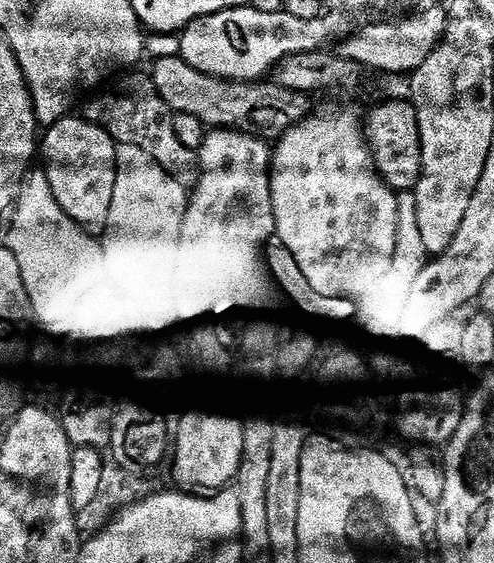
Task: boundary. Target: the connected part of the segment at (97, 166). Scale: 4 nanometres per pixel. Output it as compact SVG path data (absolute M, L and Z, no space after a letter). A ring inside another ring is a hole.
M68 115L62 117L57 123L46 126L41 137L41 161L47 164L45 179L49 187L53 187L53 197L61 203L65 211L79 225L88 231L106 230L109 219L109 207L113 203L113 183L117 183L117 155L115 150L117 142L107 134L102 127L93 124L82 116Z

